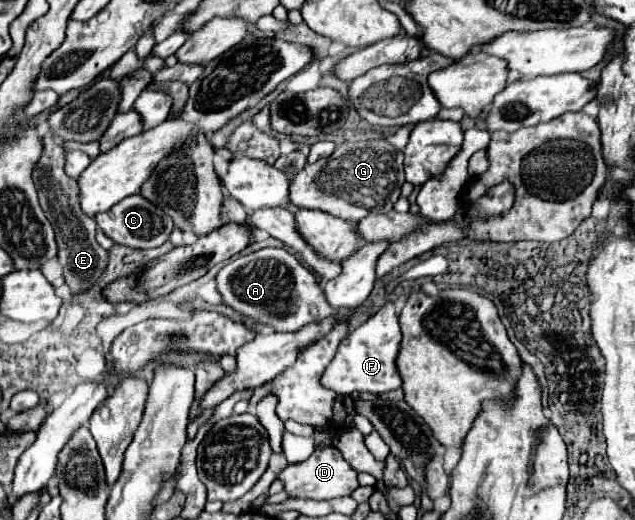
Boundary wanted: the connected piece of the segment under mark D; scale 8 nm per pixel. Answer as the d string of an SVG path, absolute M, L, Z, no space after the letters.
M335 446L317 448L307 460L299 464L287 464L277 478L283 482L289 498L305 498L305 500L331 500L339 496L349 496L357 486L357 472L349 466L343 454Z

